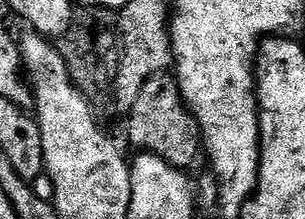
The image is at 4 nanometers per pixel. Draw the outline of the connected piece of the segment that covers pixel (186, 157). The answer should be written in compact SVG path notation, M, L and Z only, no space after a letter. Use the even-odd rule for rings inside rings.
M161 72L148 80L138 92L138 100L134 100L134 110L127 111L128 138L137 147L137 151L145 154L156 154L172 166L189 168L202 154L200 125L189 110L180 84L171 73ZM173 118L172 126L168 121Z

